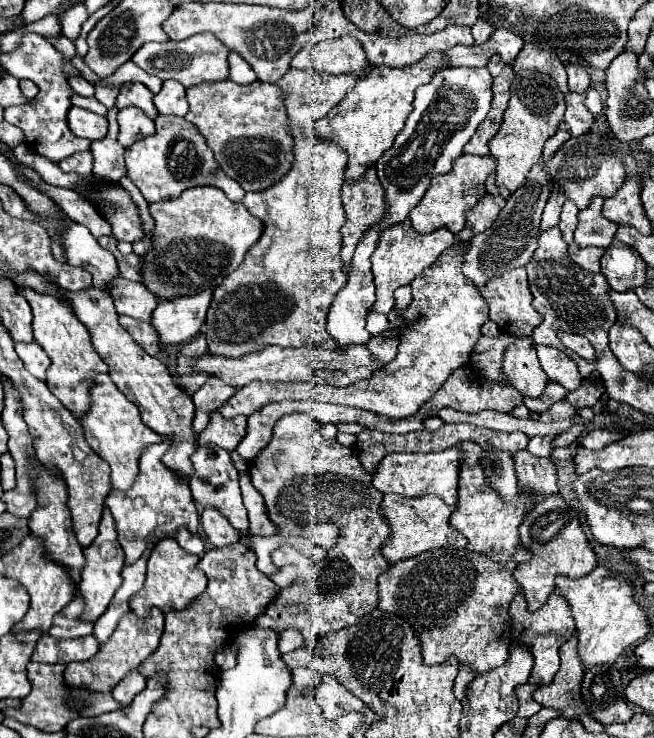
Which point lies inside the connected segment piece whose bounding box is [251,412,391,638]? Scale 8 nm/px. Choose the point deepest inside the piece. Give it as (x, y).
(305, 479)

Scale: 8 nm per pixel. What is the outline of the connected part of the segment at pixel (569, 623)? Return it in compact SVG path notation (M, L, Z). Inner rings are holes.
M521 592L521 594L517 594L517 598L513 598L513 602L509 606L509 616L511 616L511 622L515 622L515 630L511 630L511 638L519 638L521 644L529 646L529 650L531 650L531 654L535 658L535 666L531 670L529 682L537 684L537 686L549 684L553 680L553 676L557 674L557 670L559 670L559 648L575 632L575 622L573 622L569 604L559 594L553 594L545 606L531 612L527 608L525 596ZM517 628L525 628L525 630L517 632Z

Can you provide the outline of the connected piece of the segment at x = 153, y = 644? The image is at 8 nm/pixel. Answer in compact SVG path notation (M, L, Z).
M153 608L149 618L137 618L129 610L119 620L113 636L109 636L109 640L101 646L101 650L94 657L85 660L85 662L67 664L67 668L65 668L67 686L71 686L71 688L89 688L93 692L111 692L117 686L117 682L129 670L137 670L141 666L141 662L157 650L161 634L163 634L163 614L157 608Z

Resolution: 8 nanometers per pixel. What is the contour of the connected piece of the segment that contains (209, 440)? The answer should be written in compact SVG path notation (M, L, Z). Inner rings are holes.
M219 412L211 414L209 426L199 434L199 446L205 444L217 444L229 452L237 448L241 438L245 436L245 418L247 416L237 416L237 418L223 418Z

